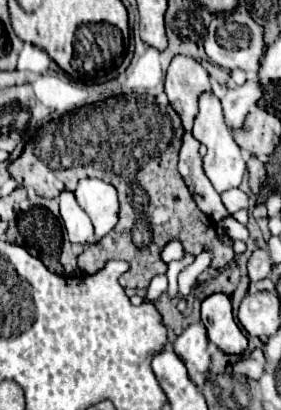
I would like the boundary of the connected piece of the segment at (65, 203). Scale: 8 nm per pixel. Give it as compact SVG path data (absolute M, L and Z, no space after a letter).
M62 191L60 197L58 197L58 203L60 203L60 215L64 219L70 241L80 243L84 247L94 245L98 241L96 235L94 235L94 227L90 225L90 219L86 217L84 209L78 205L74 193Z

